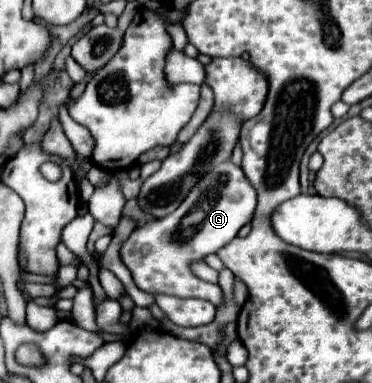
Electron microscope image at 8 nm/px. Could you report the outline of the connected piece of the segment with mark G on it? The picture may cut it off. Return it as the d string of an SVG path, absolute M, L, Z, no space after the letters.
M232 161L218 163L208 173L204 173L204 177L200 177L200 181L192 187L188 197L180 203L180 207L172 215L135 228L132 235L122 245L120 257L126 263L126 267L132 271L136 285L152 295L154 293L172 293L176 297L200 297L210 303L224 303L224 293L222 293L220 285L206 283L206 281L198 279L196 275L192 275L190 261L198 261L208 253L216 253L224 243L232 241L238 235L238 231L246 223L252 221L254 209L256 209L256 191L252 189L250 181L244 177L244 171L238 165L234 165Z

